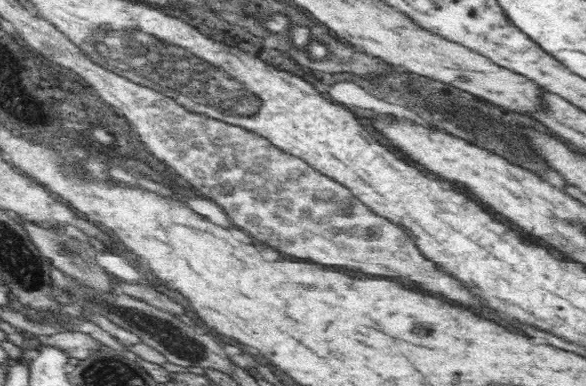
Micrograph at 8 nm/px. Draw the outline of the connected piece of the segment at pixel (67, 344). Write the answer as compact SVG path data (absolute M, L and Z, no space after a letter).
M67 330L66 332L56 332L52 336L41 337L40 344L52 345L52 347L66 351L68 357L73 361L76 358L84 360L89 356L91 350L101 343L90 334Z

